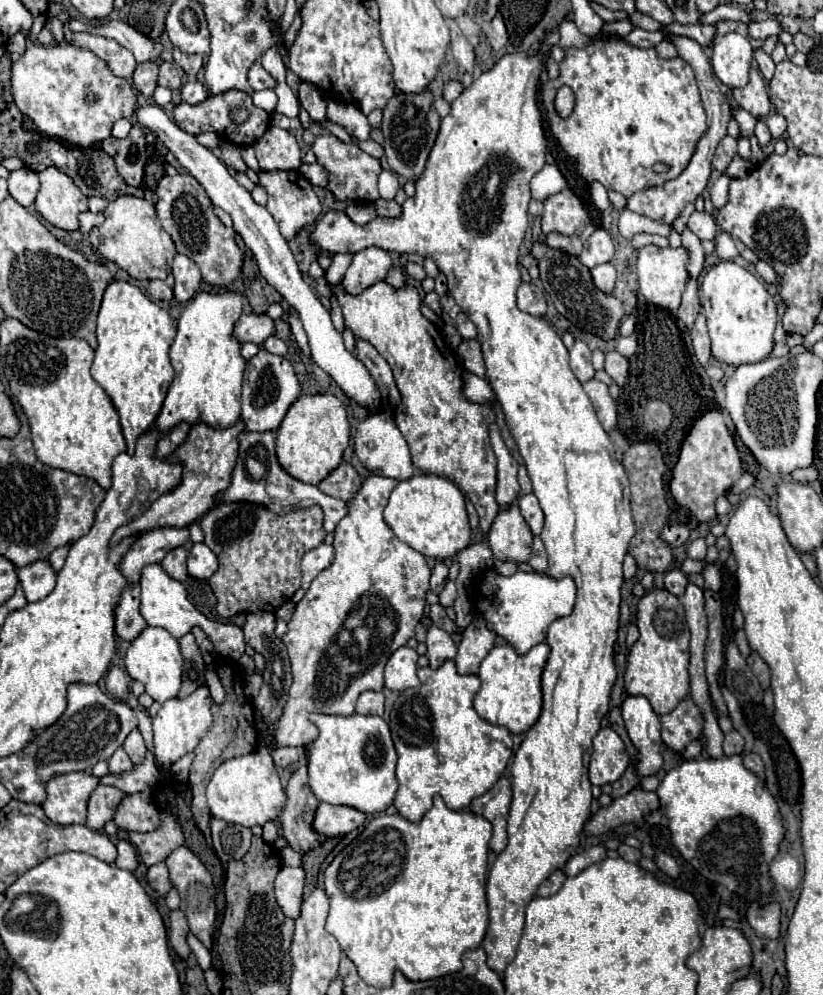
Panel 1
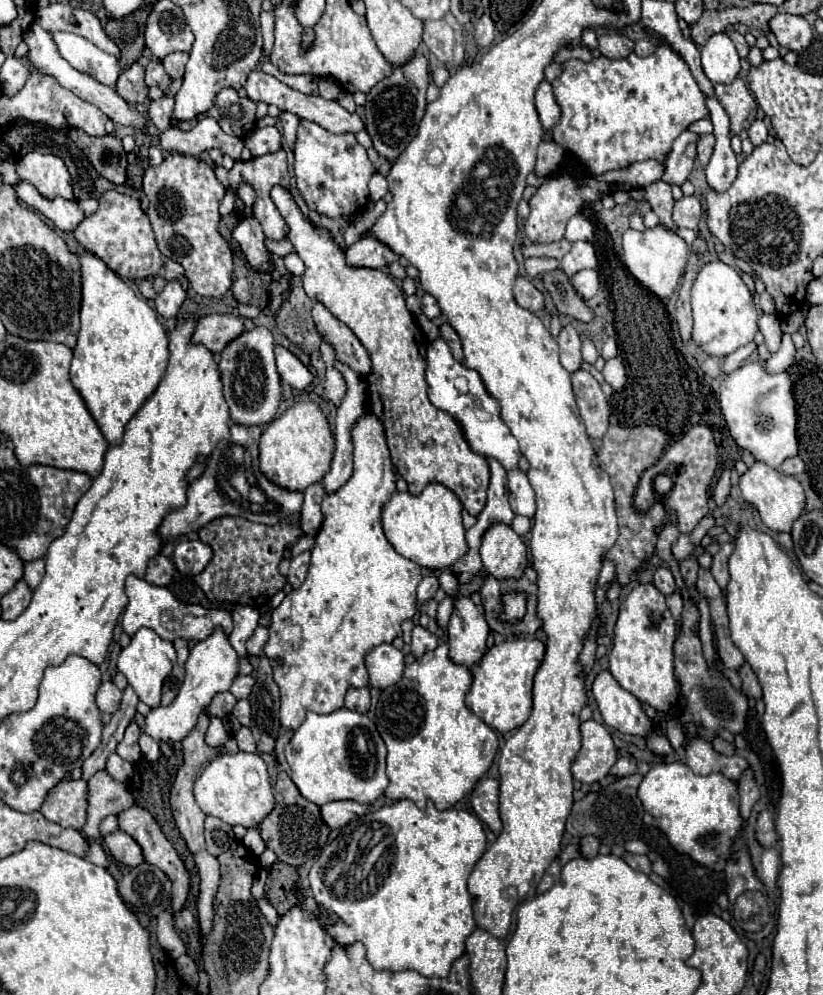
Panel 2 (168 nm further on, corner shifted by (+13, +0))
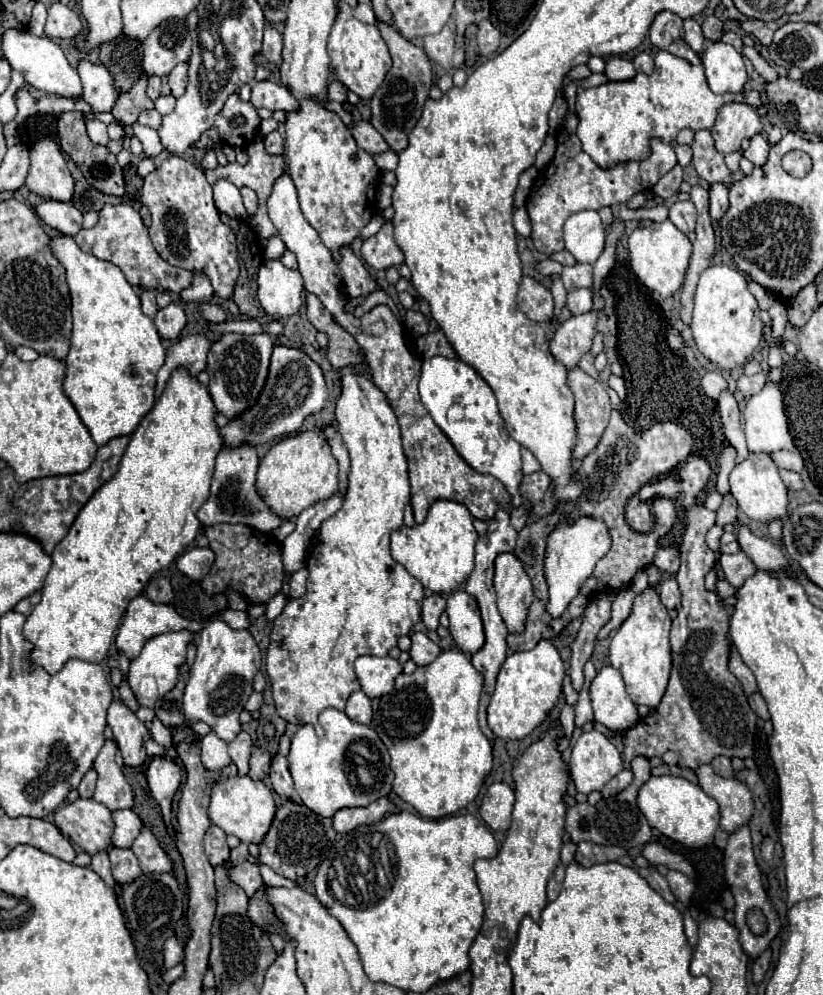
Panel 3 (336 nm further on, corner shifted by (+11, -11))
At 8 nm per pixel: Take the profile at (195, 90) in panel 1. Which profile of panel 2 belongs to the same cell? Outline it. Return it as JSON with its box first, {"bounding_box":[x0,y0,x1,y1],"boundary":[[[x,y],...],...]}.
{"bounding_box":[149,95,173,129],"boundary":[[[165,95],[163,99],[151,101],[149,105],[149,121],[157,127],[157,129],[167,129],[171,125],[171,111],[173,111],[173,95]]]}

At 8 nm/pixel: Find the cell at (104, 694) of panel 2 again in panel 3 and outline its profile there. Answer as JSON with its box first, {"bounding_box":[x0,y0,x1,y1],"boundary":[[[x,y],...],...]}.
{"bounding_box":[107,700,149,766],"boundary":[[[119,700],[107,710],[107,724],[111,726],[113,738],[123,754],[127,766],[141,766],[147,758],[145,742],[149,740],[147,726]]]}

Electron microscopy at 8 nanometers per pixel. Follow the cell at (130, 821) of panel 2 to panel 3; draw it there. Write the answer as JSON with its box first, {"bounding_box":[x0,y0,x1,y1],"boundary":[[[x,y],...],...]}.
{"bounding_box":[131,826,173,874],"boundary":[[[147,826],[141,828],[141,834],[135,838],[131,850],[139,858],[143,872],[157,872],[157,874],[173,872],[173,862],[169,860],[169,856],[159,846],[157,838],[153,836],[153,832]]]}

